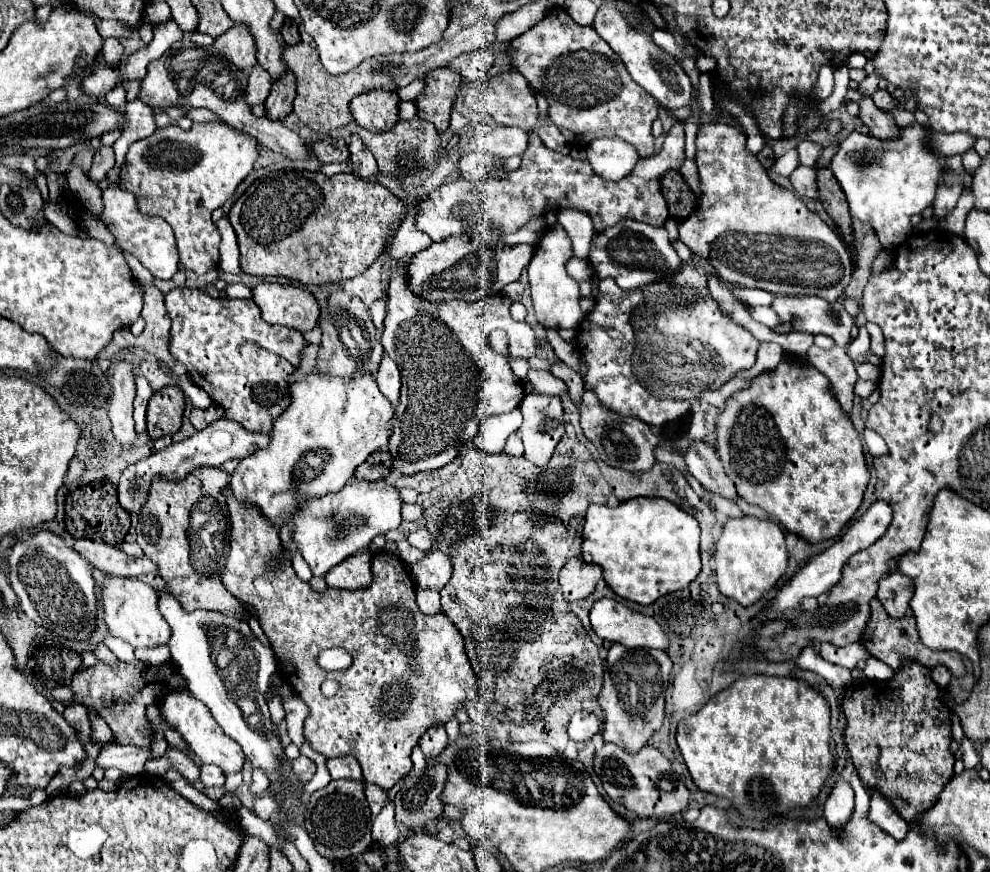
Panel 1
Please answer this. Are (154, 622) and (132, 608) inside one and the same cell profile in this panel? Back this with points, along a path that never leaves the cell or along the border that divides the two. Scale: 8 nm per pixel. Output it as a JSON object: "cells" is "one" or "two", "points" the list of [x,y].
{"cells":"one","points":[[143,614]]}

